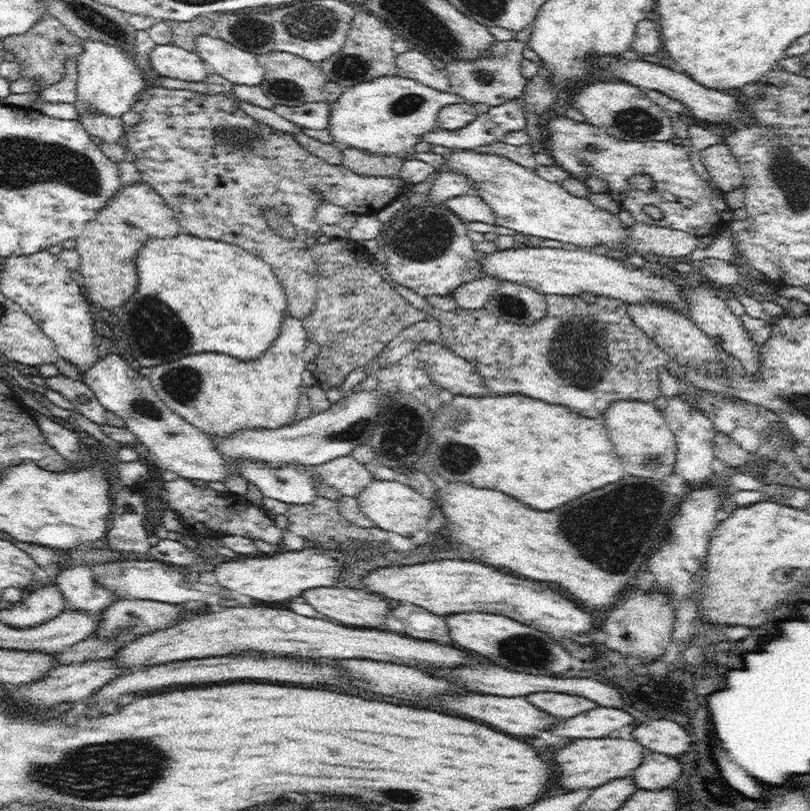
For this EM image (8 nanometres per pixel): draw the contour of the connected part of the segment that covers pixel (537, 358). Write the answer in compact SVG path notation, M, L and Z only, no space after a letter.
M397 284L391 285L394 286L398 292L412 305L414 308L419 308L427 314L427 320L435 320L440 327L441 338L438 342L442 344L442 347L446 347L448 350L452 350L452 353L462 357L466 360L475 370L480 371L482 377L484 377L484 386L486 388L485 396L486 397L498 397L498 396L507 396L512 394L520 394L532 399L540 400L546 403L551 403L552 405L566 405L570 410L576 411L579 415L583 415L586 418L597 418L603 417L605 412L608 410L608 406L612 405L617 401L624 400L638 400L640 402L652 403L658 397L660 397L661 390L658 387L658 371L662 370L663 367L670 366L671 359L660 350L660 347L656 347L652 343L652 339L648 337L648 334L640 331L632 317L628 314L627 304L621 300L616 300L615 298L606 298L604 296L596 296L596 301L592 304L584 302L583 299L580 299L578 296L564 296L564 295L545 295L546 299L546 314L544 318L536 320L533 326L527 325L516 325L509 320L500 320L496 314L492 311L486 309L486 307L478 308L478 310L468 310L457 307L452 311L441 311L432 307L428 301L419 294L415 292L410 292L407 288L399 286Z

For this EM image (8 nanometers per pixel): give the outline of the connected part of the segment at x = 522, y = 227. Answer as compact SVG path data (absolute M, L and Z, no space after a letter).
M457 149L443 156L448 170L462 173L472 181L478 195L493 210L495 225L504 226L510 233L560 240L585 250L602 245L616 248L628 240L630 230L622 226L618 214L592 205L588 198L570 194L561 183L544 180L534 169L503 156L475 150Z

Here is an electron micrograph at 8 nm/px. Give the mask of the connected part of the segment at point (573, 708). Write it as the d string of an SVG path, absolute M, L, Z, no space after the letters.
M544 692L544 694L529 694L528 702L532 702L536 708L556 716L556 718L572 718L596 708L596 703L581 696L568 696L568 694L556 694L556 692Z

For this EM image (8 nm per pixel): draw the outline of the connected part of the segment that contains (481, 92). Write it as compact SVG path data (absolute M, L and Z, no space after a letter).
M515 39L494 41L485 55L472 60L450 59L445 61L441 71L450 81L451 91L460 95L464 101L472 104L482 102L491 107L500 106L510 100L523 98L527 79L521 72L522 50L527 47L528 42L524 43Z

